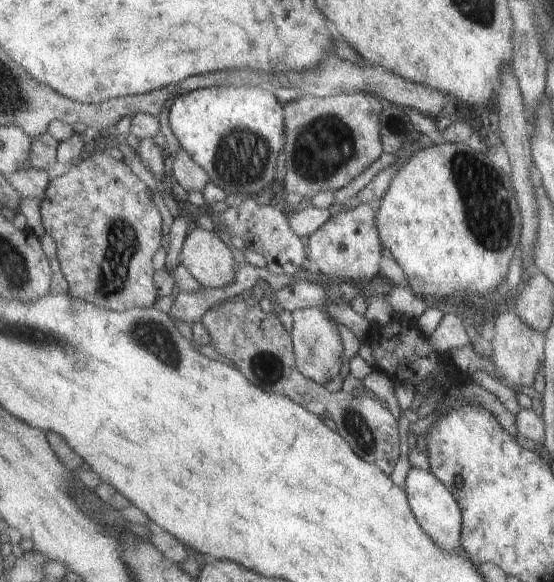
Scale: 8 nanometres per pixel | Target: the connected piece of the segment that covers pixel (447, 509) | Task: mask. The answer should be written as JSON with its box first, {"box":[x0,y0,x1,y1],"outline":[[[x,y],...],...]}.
{"box":[404,467,461,549],"outline":[[[410,467],[404,479],[405,493],[409,508],[418,522],[418,525],[425,531],[437,544],[444,549],[459,546],[459,531],[461,528],[460,512],[451,493],[433,476],[431,472]]]}

